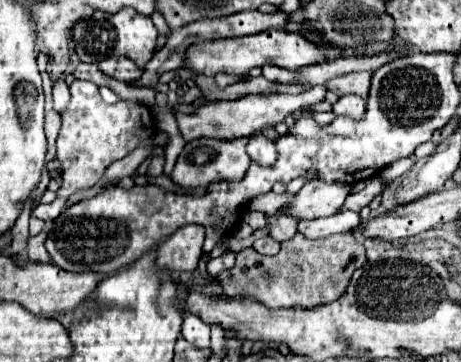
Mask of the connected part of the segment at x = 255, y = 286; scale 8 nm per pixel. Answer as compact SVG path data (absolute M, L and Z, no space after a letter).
M295 233L295 237L281 243L281 251L273 257L261 255L253 247L239 251L235 267L219 273L217 281L227 299L249 297L275 309L313 309L339 299L345 293L353 273L361 269L365 261L365 247L353 237L353 233L337 233L325 239L307 239L301 233Z

